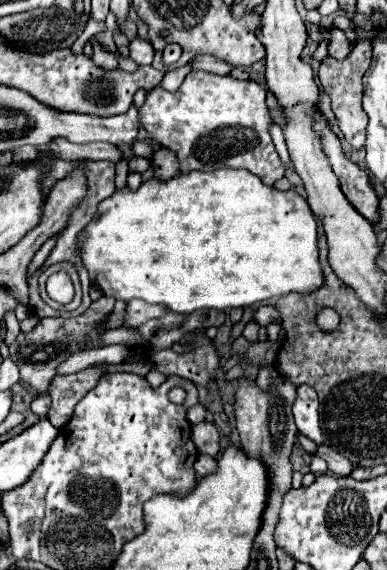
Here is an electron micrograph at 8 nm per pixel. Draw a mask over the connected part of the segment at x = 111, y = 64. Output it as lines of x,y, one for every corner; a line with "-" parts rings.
100,48
94,50
94,56
92,56
94,64
98,64
100,68
118,68
118,62
116,62
116,56
110,54
110,52
102,52

